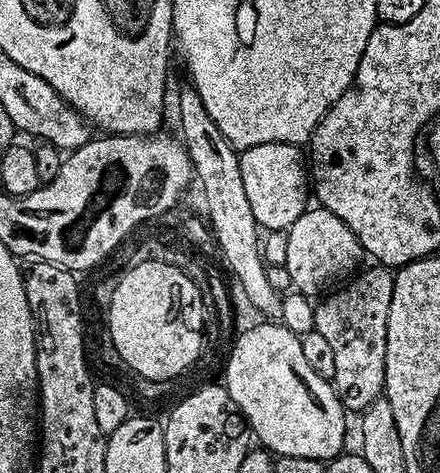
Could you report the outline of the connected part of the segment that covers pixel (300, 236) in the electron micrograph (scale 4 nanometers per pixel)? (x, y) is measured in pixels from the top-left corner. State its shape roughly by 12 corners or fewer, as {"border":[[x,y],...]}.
{"border":[[312,206],[290,225],[287,272],[312,298],[364,258],[336,214]]}

